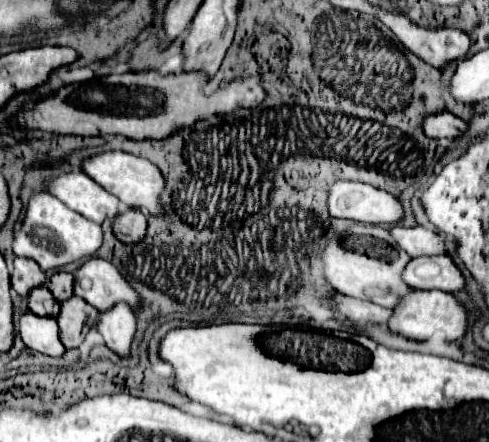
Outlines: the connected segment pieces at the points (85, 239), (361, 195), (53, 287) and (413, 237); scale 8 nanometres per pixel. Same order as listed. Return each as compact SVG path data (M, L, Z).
M35 194L29 202L27 216L23 222L23 228L17 232L13 242L13 252L23 258L35 260L41 270L55 270L63 268L77 260L91 258L103 242L103 232L99 224L93 224L91 220L83 218L79 212L67 208L61 200L57 200L51 194Z
M335 182L329 192L329 214L367 224L397 224L405 210L397 196L361 182Z
M57 272L57 274L53 274L53 278L45 286L53 292L55 300L63 302L63 300L69 300L73 296L73 280L75 280L73 274Z
M393 226L391 234L395 236L397 244L413 258L417 256L435 256L435 254L445 254L445 234L437 234L435 230L415 226L415 228L405 228L405 226Z

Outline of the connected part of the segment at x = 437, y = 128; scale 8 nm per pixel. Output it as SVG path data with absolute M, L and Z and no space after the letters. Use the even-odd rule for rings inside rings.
M441 112L441 114L433 114L433 116L425 118L423 130L429 138L453 140L453 138L463 136L469 130L469 124L451 112Z

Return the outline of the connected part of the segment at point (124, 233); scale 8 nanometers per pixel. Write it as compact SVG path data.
M139 210L123 212L117 216L113 224L113 232L123 244L135 244L143 240L143 236L147 234L147 216Z

